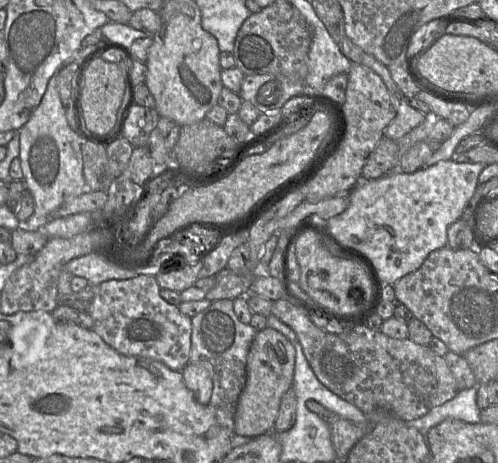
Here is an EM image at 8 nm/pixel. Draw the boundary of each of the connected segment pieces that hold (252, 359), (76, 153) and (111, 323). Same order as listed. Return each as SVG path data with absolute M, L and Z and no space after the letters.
M266 327L256 333L246 361L246 383L239 396L234 423L235 434L255 438L273 431L283 395L293 386L296 351L277 330Z
M56 73L50 78L40 104L32 112L27 123L20 128L19 137L23 180L35 202L33 219L57 219L50 218L51 213L65 201L89 191L89 188L83 175L83 140L67 121L65 108L57 90Z
M143 272L137 277L124 280L108 280L95 288L90 315L92 329L113 349L125 356L140 356L157 360L172 370L182 371L190 362L191 318L184 315L178 306L169 304L160 296L160 286L153 274Z

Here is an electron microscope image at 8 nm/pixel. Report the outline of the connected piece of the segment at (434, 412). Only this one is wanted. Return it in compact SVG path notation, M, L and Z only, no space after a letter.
M477 386L459 391L444 404L433 408L424 416L405 421L407 426L415 427L424 437L428 431L446 419L457 419L467 423L481 422L481 410L476 402Z

